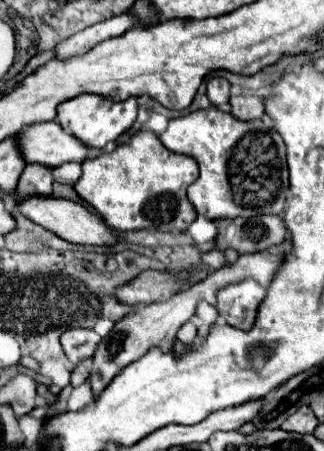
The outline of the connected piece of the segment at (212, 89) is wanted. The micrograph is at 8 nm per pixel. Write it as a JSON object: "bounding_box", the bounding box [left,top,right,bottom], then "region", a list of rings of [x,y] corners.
{"bounding_box":[206,77,230,107],"region":[[[212,77],[206,83],[206,93],[208,93],[210,103],[218,107],[218,105],[226,103],[230,97],[230,83],[224,77]]]}

